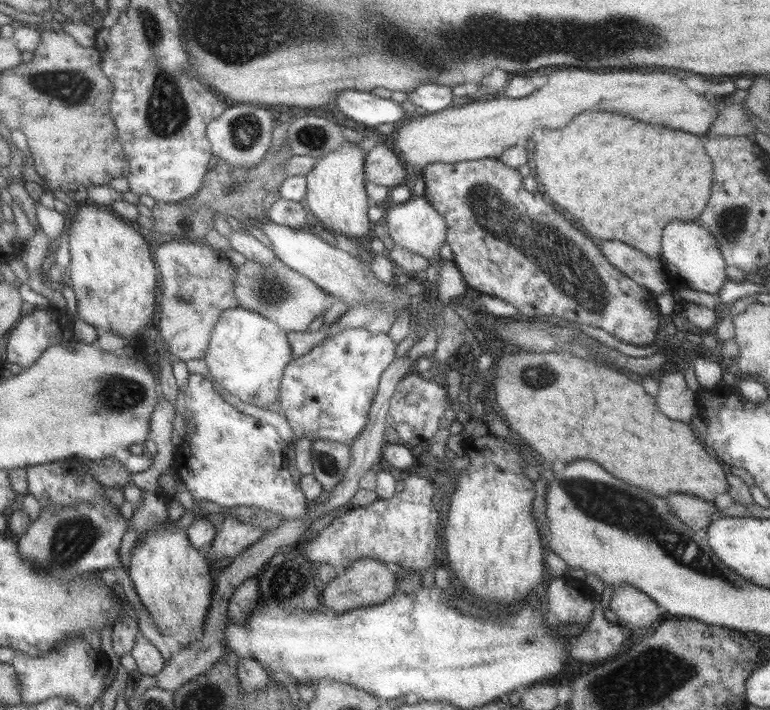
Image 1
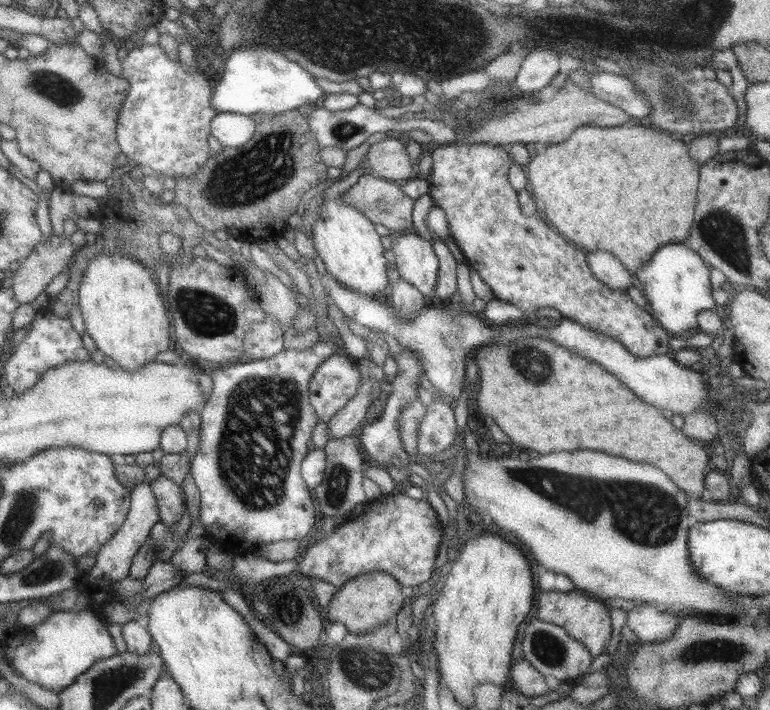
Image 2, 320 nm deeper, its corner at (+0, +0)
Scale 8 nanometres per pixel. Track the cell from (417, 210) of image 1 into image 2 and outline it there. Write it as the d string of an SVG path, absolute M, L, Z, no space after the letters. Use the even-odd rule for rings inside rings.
M408 231L393 238L391 251L399 278L407 280L421 295L429 300L434 296L438 260L431 241L421 239L415 231Z

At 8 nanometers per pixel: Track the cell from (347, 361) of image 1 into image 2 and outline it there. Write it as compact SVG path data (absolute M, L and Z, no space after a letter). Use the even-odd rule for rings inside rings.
M347 353L326 358L312 374L308 399L318 422L327 422L354 396L361 378L357 359Z

